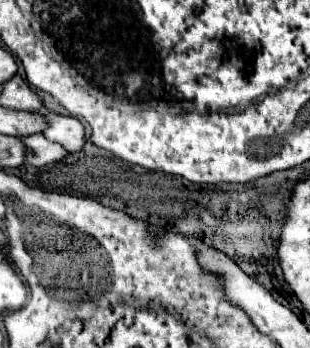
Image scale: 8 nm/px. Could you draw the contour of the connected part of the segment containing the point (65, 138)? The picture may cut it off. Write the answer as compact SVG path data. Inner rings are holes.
M41 108L41 114L47 120L47 128L43 130L45 138L61 144L69 152L79 152L85 144L85 126L75 116L63 116L53 110Z

